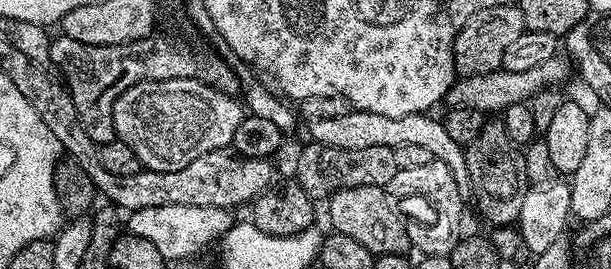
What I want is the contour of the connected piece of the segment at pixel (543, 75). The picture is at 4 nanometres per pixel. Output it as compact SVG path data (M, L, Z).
M556 55L545 59L545 63L539 64L538 67L531 67L529 71L509 71L501 68L494 69L491 73L482 73L472 77L460 76L452 85L451 90L447 92L445 101L448 106L456 109L476 109L484 115L495 115L508 109L511 105L530 102L533 96L542 89L562 86L562 81L570 73L573 73L573 69L568 58Z

